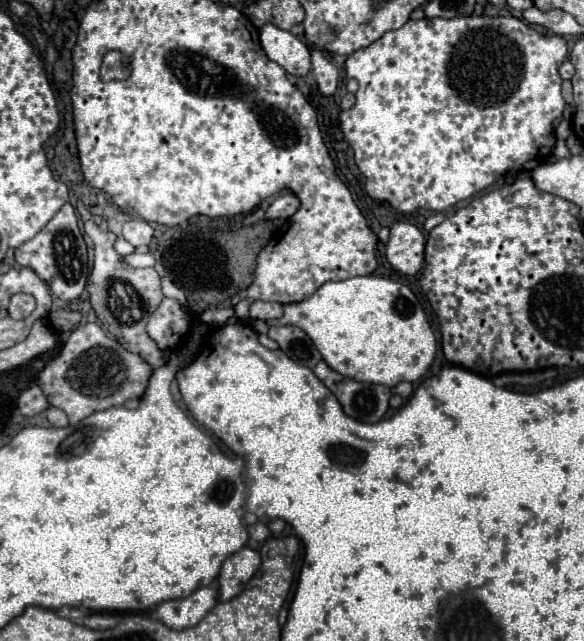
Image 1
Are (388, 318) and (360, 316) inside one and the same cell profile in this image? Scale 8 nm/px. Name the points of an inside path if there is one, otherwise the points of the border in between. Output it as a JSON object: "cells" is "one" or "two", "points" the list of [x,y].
{"cells":"one","points":[[357,325]]}

